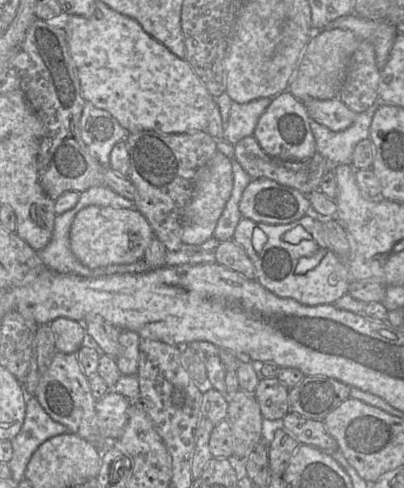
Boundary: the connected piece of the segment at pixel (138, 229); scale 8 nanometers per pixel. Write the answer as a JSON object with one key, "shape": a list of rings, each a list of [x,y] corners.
{"shape":[[[91,205],[81,209],[70,228],[70,249],[75,258],[89,269],[127,265],[141,259],[154,232],[145,217],[135,208],[112,208]]]}

